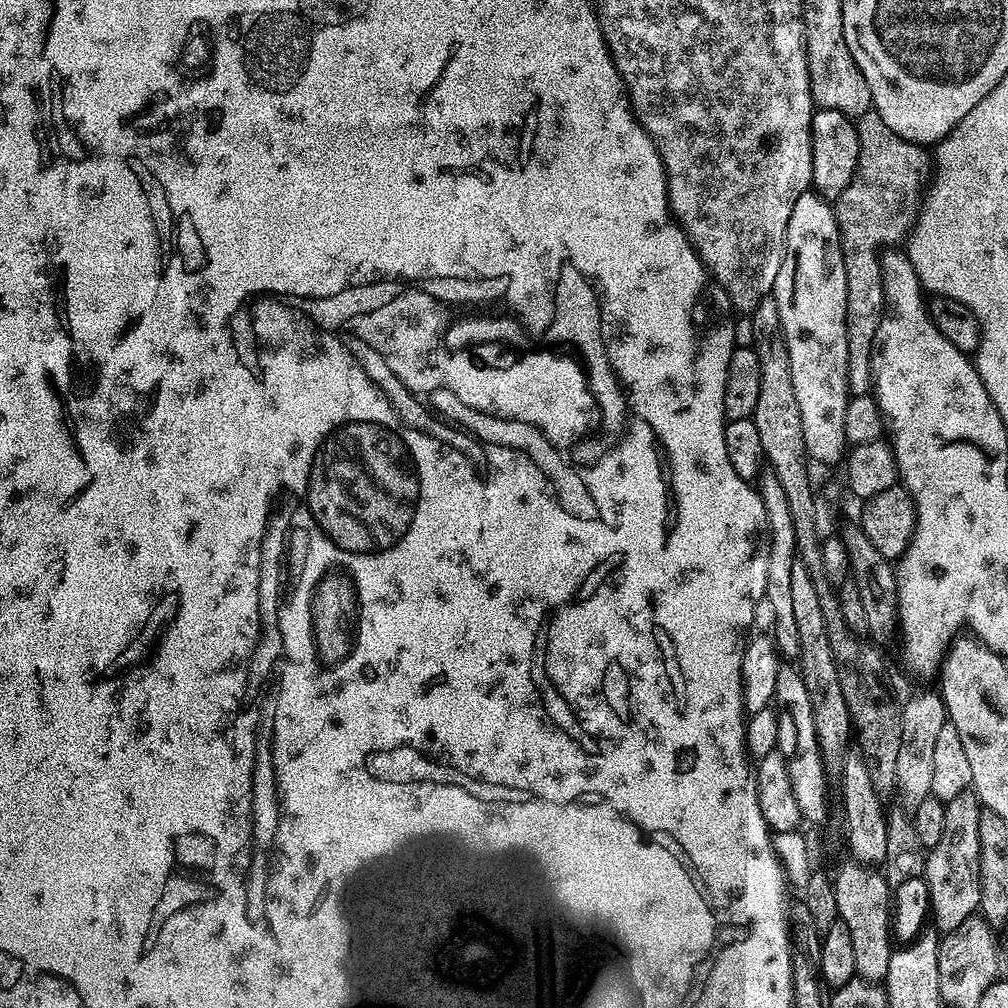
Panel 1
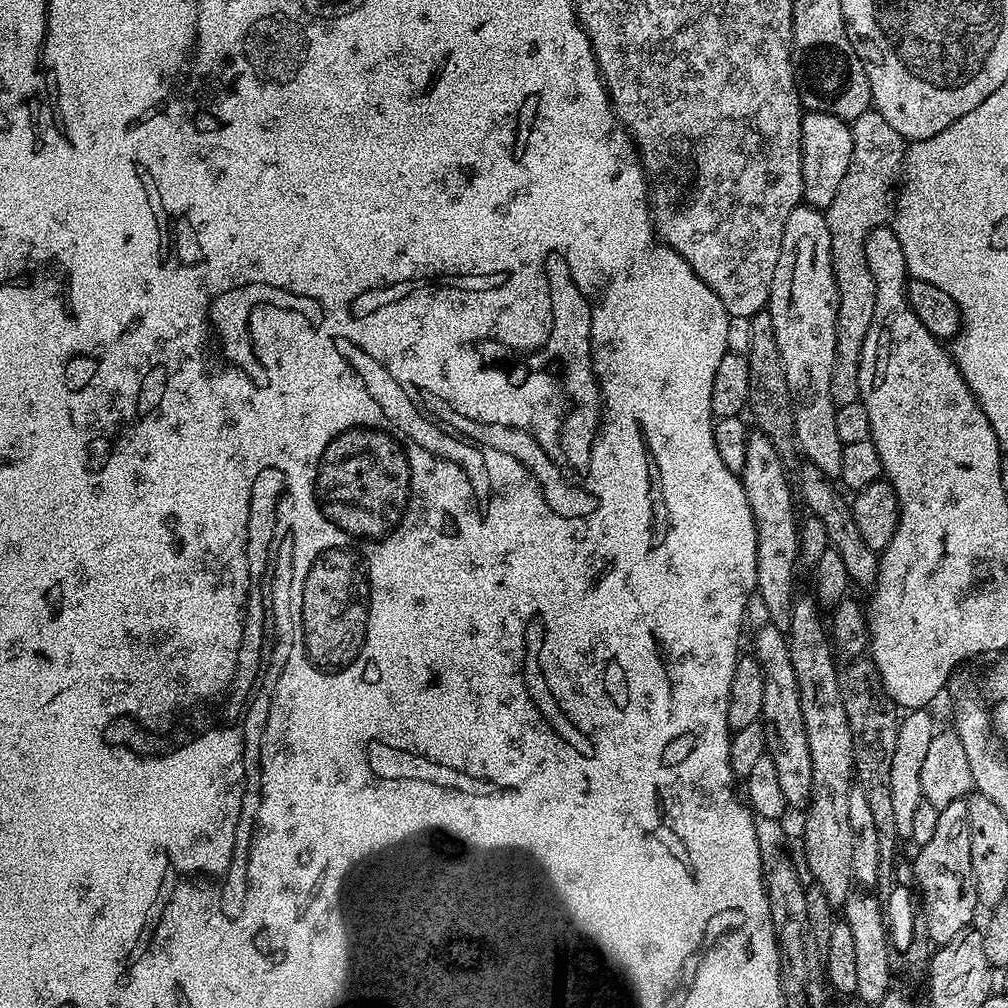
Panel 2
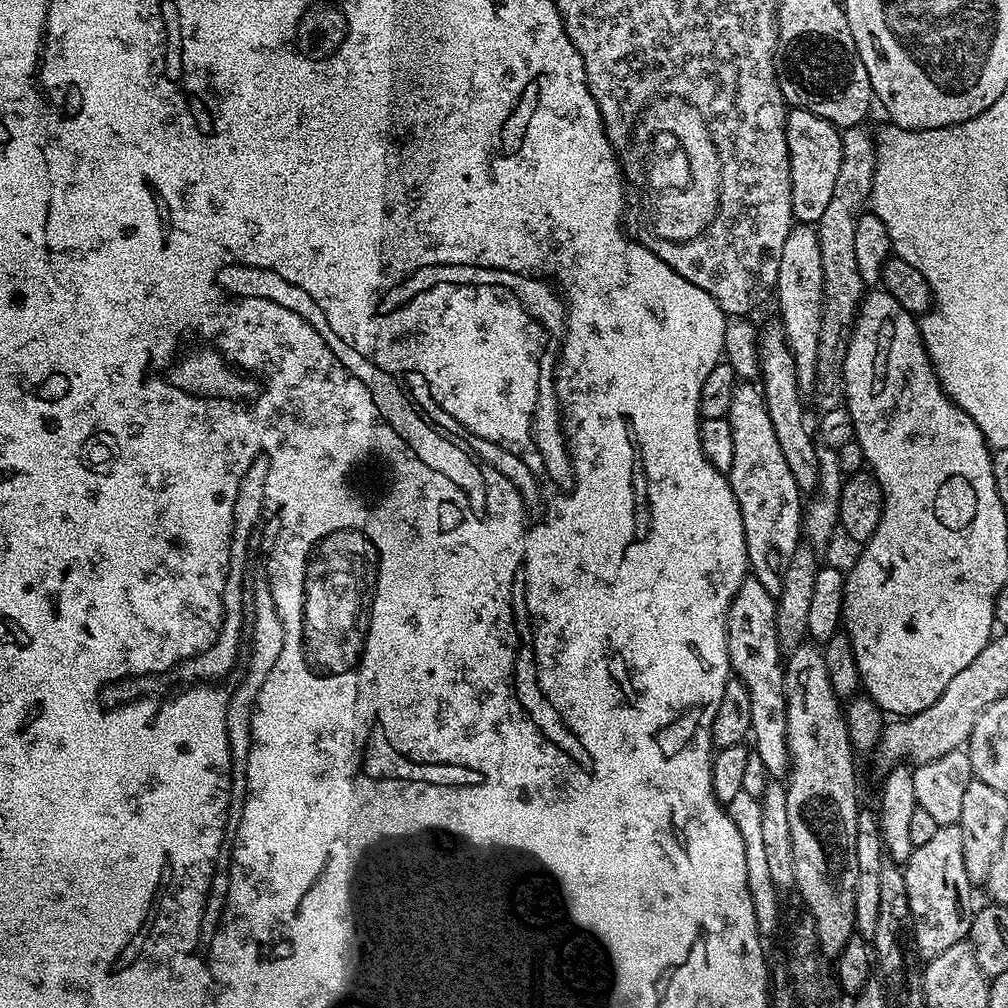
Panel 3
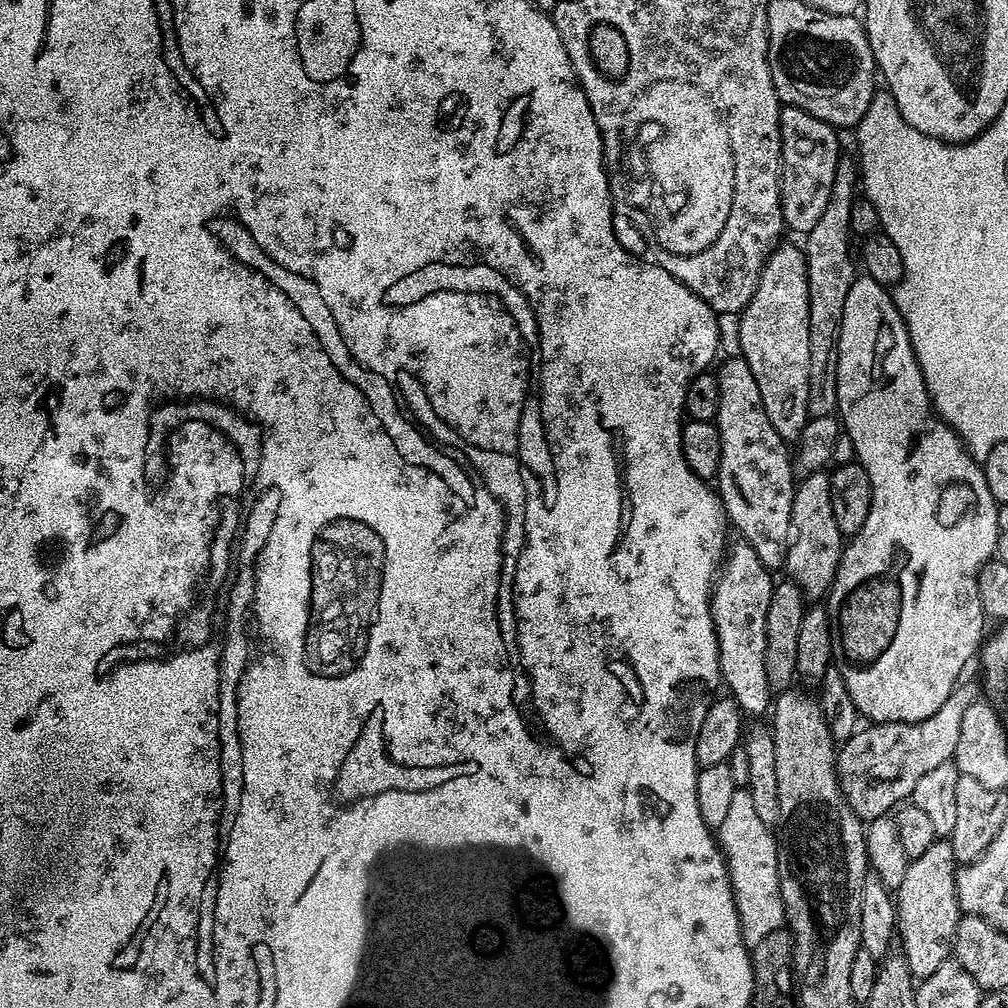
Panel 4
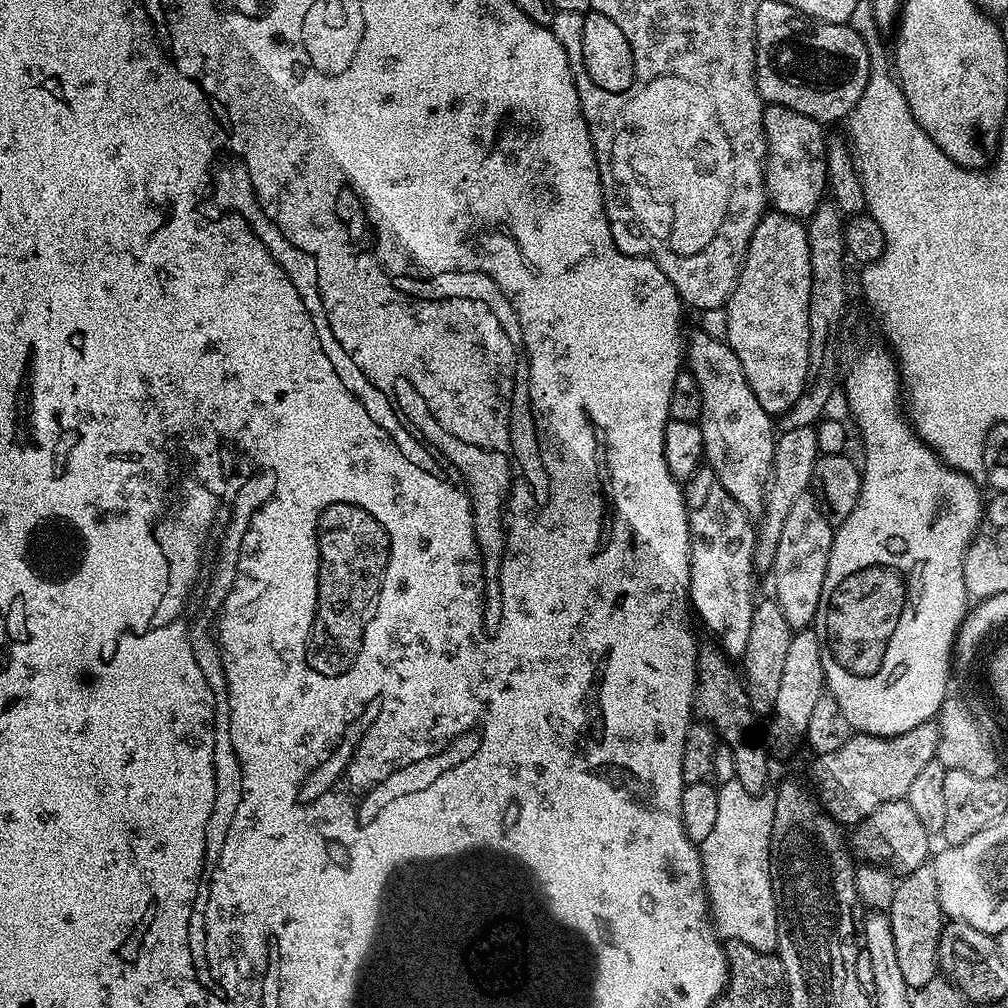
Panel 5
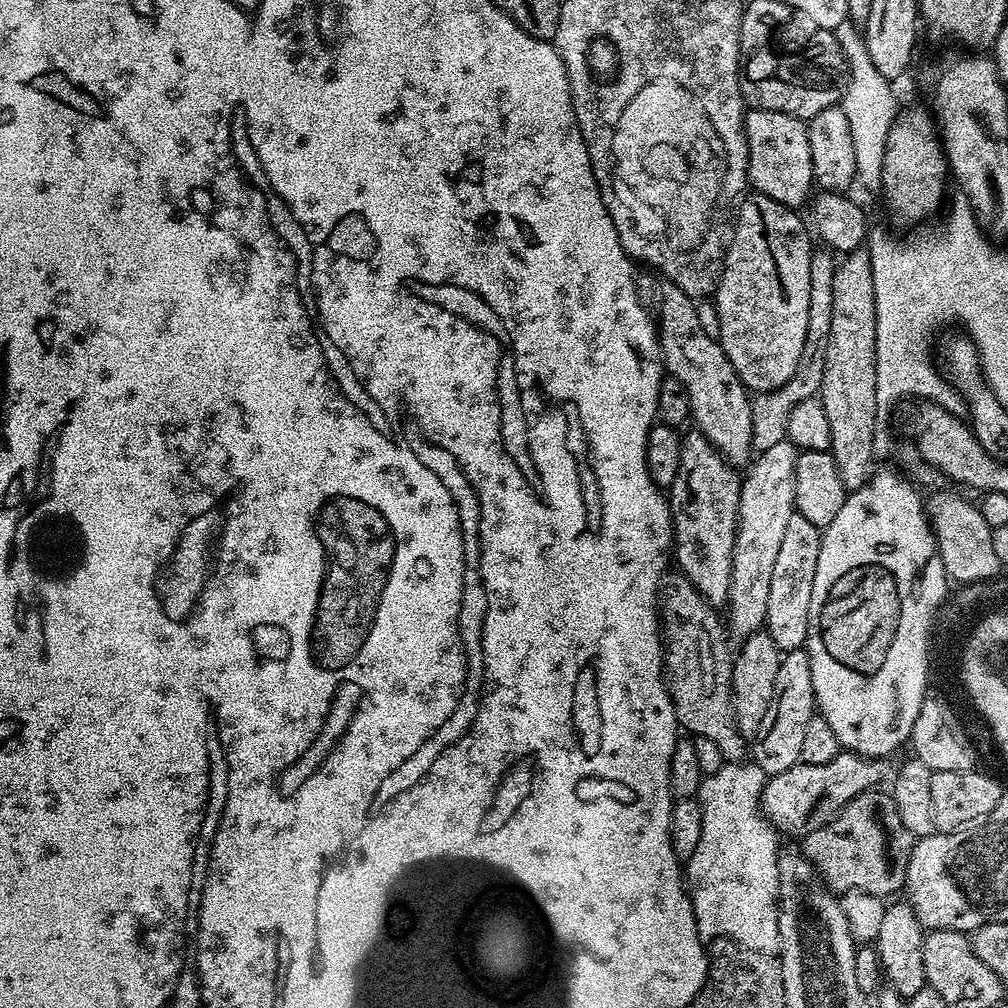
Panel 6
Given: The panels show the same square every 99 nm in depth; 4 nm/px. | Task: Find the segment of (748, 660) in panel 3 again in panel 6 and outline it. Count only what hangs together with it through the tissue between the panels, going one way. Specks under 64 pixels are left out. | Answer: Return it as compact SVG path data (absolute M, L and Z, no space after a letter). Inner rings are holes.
M692 430L680 442L680 465L672 487L667 493L668 507L672 509L672 539L674 541L674 564L687 580L706 598L713 608L720 610L728 603L730 578L732 577L732 551L736 541L736 523L740 520L740 485L742 476L729 464L720 452L698 430Z

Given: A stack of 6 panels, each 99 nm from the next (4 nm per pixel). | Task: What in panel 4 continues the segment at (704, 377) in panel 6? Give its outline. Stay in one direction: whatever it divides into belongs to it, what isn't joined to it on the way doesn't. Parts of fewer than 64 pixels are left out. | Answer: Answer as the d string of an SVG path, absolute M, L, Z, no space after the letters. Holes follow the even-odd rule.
M733 355L733 360L728 360L720 369L715 369L714 375L718 382L718 414L715 418L715 426L718 434L722 438L722 460L716 471L715 483L720 483L718 487L718 495L724 504L724 514L728 517L731 527L740 531L739 539L743 543L750 546L750 550L754 550L754 554L758 554L758 559L762 561L762 566L766 566L769 570L778 570L784 568L784 559L788 553L788 535L790 534L790 506L794 502L794 494L796 493L797 481L792 480L794 477L794 460L790 455L789 445L780 437L778 430L774 430L774 426L770 426L770 418L766 418L766 406L762 406L762 394L758 391L758 382L754 382L754 373L750 370L750 366L744 361L743 356Z

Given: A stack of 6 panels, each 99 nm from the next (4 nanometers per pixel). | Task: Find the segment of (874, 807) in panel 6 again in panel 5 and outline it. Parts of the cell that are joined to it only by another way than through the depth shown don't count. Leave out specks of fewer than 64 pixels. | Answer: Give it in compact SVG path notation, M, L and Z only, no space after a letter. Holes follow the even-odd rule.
M907 799L886 802L855 825L850 832L850 848L861 861L883 866L896 874L907 874L925 867L929 832L918 822L918 814L910 810Z

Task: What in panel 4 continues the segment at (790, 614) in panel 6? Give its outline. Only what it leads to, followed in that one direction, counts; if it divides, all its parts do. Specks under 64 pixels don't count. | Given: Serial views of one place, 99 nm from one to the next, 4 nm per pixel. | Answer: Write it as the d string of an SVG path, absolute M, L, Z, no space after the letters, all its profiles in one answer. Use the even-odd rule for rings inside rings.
M824 470L807 473L797 483L794 502L790 506L788 553L784 559L787 579L799 586L805 601L820 602L827 597L828 591L832 589L845 543L846 537L834 518L831 475Z

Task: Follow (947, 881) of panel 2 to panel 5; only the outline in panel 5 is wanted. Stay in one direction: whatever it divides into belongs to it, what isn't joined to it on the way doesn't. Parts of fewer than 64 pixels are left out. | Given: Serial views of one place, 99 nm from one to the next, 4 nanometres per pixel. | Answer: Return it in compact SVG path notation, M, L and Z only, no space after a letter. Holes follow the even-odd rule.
M931 867L916 868L897 883L894 902L888 907L890 930L894 934L894 947L902 978L906 978L909 990L926 986L926 982L938 976L938 938L946 923L940 911L936 873ZM904 880L904 881L903 881Z

